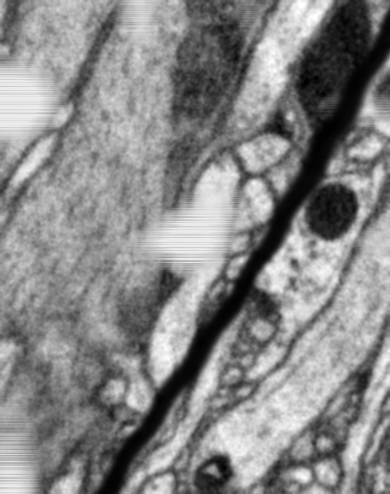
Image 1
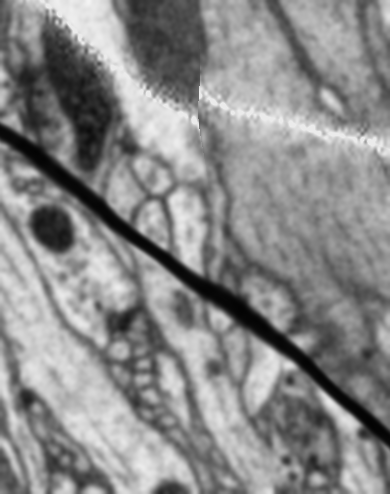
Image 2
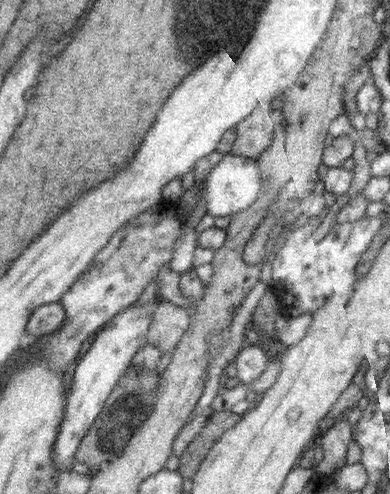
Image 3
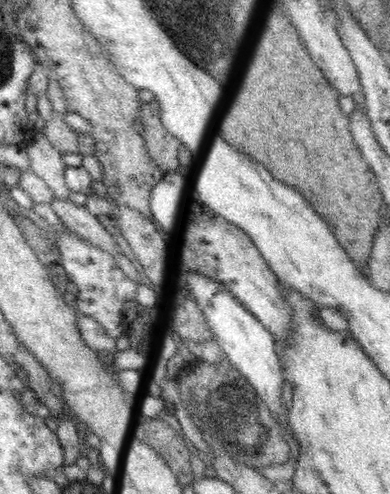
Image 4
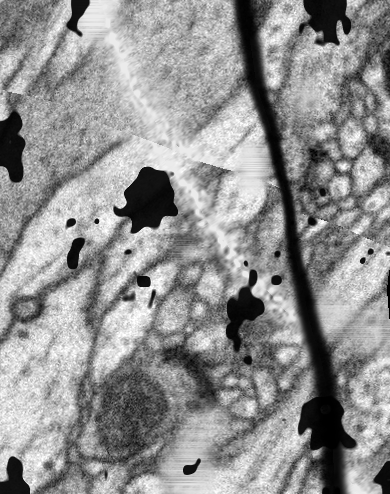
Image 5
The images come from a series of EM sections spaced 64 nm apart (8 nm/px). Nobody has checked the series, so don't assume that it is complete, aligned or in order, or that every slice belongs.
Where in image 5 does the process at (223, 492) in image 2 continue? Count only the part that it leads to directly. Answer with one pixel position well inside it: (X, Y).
(146, 491)

